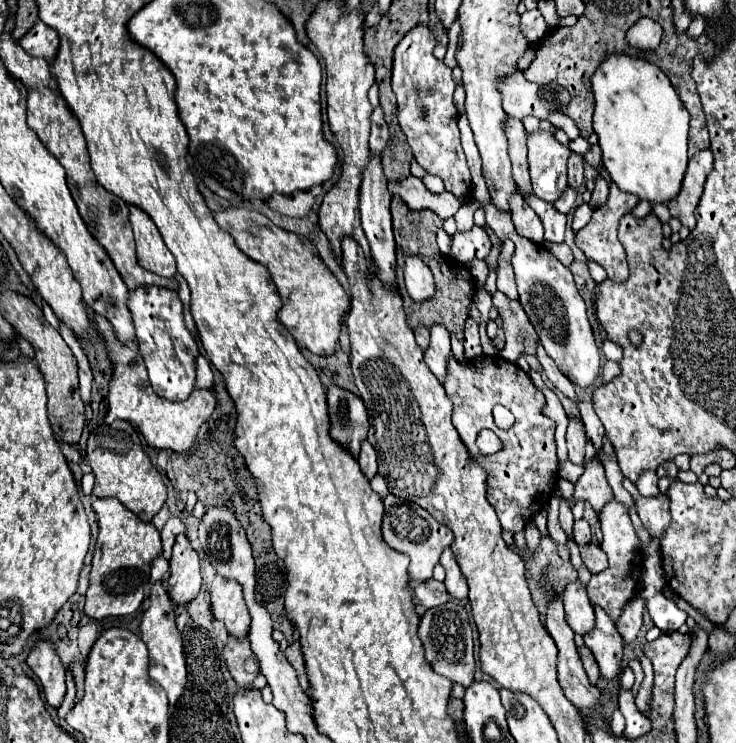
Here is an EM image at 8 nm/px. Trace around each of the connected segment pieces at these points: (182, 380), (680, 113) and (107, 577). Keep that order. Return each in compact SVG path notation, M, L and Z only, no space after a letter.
M140 286L128 292L128 310L132 312L138 350L144 358L152 388L162 398L186 400L194 390L198 344L184 326L178 294L160 286Z
M614 52L606 56L594 76L592 128L602 148L602 164L620 190L648 202L668 202L682 186L688 166L688 110L668 76L638 56Z
M94 498L92 508L96 512L100 532L94 548L84 614L92 620L132 614L142 604L144 584L150 580L150 562L162 552L160 534L154 524L142 522L116 498Z

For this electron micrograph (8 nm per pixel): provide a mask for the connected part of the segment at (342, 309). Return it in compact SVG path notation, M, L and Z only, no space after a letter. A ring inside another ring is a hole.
M226 208L220 210L218 214L214 212L214 220L218 222L220 228L232 234L236 246L244 250L248 258L260 262L270 270L284 304L282 310L278 312L278 320L296 338L296 342L318 356L334 354L350 304L344 288L326 268L318 252L306 246L298 238L298 234L278 228L264 214L254 210Z

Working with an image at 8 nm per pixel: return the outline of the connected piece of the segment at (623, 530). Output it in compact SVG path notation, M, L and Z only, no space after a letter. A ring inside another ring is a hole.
M612 498L600 512L600 530L604 534L602 550L608 554L608 568L594 574L586 586L588 598L594 606L600 606L612 620L618 620L622 608L626 602L634 598L634 594L640 588L640 574L642 574L642 552L640 552L640 542L634 532L634 526L628 518L628 510L624 504L620 504L616 498Z

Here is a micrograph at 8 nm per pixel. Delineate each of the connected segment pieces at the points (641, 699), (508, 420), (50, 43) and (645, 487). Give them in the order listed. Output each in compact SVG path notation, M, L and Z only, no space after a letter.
M642 656L640 658L640 664L642 664L642 670L644 670L644 680L642 680L642 686L636 694L636 706L640 712L648 712L648 702L652 698L652 680L654 680L654 672L652 672L652 662Z
M494 406L494 422L496 422L498 428L508 430L510 426L513 426L515 419L508 408L504 408L504 406Z
M36 22L22 38L20 38L20 46L36 58L46 58L48 62L54 60L56 50L58 50L58 34L54 28L46 26L44 22Z
M642 472L640 478L636 480L636 488L642 496L656 496L660 492L656 472Z

